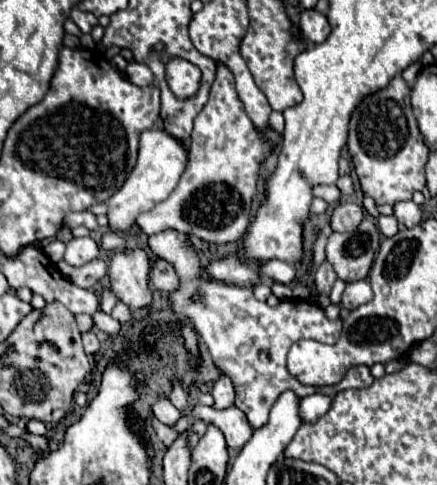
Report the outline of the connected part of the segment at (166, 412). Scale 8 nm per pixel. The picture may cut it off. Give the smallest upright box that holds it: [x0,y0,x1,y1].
[152,399,182,427]

